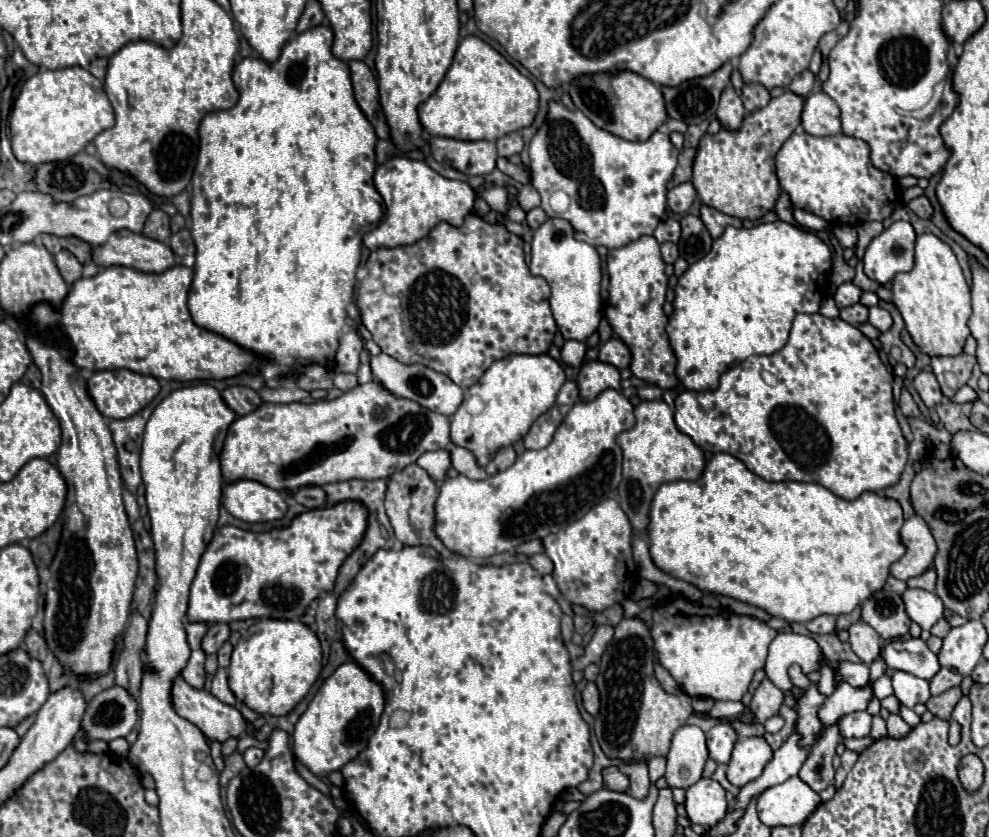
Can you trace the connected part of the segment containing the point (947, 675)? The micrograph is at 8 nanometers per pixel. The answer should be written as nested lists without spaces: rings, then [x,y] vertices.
[[[940,669],[929,682],[930,693],[932,695],[940,695],[940,693],[948,691],[950,687],[960,685],[960,681],[962,681],[960,673],[954,673],[950,669]]]

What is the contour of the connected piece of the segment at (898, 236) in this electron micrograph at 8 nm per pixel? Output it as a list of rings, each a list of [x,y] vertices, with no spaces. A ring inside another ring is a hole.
[[[896,221],[874,237],[862,257],[864,273],[884,285],[890,283],[896,273],[910,271],[914,259],[916,233],[910,223]]]

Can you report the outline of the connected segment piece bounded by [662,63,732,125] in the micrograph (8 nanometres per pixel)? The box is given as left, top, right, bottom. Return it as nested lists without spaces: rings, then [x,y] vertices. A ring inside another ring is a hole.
[[[724,63],[706,77],[684,81],[676,87],[662,87],[668,117],[680,119],[686,125],[698,125],[716,115],[720,91],[730,83],[732,65]]]

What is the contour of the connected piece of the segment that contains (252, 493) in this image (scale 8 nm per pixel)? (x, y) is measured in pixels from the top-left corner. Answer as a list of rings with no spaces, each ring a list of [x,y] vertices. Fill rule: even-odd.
[[[236,481],[224,485],[224,507],[230,515],[246,523],[268,523],[282,519],[288,503],[280,491],[258,481]]]

